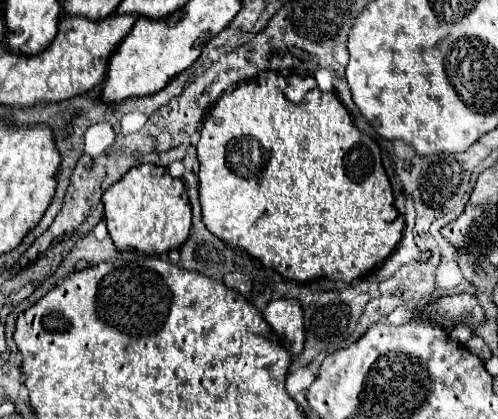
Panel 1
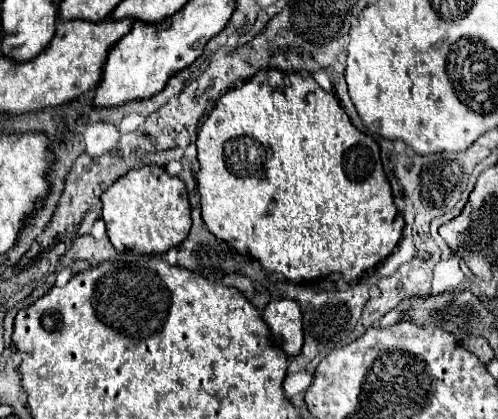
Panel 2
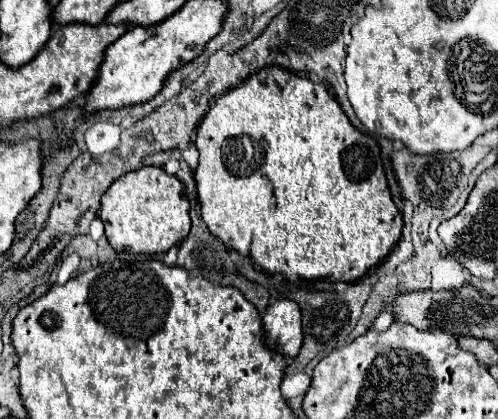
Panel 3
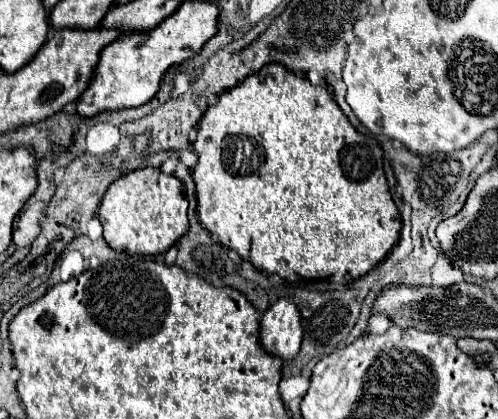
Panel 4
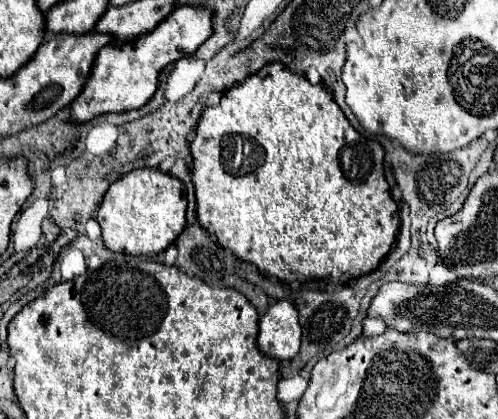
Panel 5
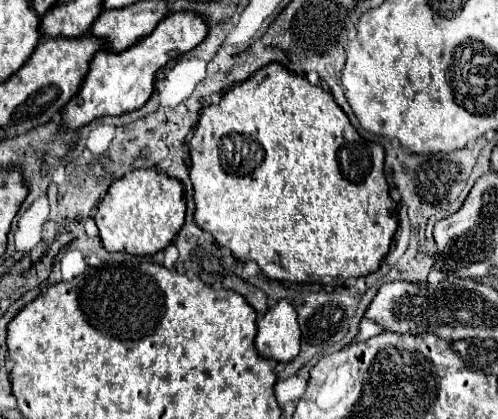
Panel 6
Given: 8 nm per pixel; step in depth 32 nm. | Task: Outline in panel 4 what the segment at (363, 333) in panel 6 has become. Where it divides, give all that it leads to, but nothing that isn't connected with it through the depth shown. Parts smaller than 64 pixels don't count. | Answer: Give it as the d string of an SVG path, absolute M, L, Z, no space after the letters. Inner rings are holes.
M376 314L368 324L368 332L374 334L384 334L388 328L390 328L390 318L386 314Z

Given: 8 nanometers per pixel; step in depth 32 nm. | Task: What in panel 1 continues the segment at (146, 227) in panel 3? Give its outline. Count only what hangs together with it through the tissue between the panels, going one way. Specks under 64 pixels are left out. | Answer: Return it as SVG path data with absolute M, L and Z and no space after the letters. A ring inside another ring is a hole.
M140 164L132 168L120 182L104 194L104 220L118 250L138 250L144 254L168 254L180 248L190 232L192 206L186 186L180 178L172 178L166 168Z

